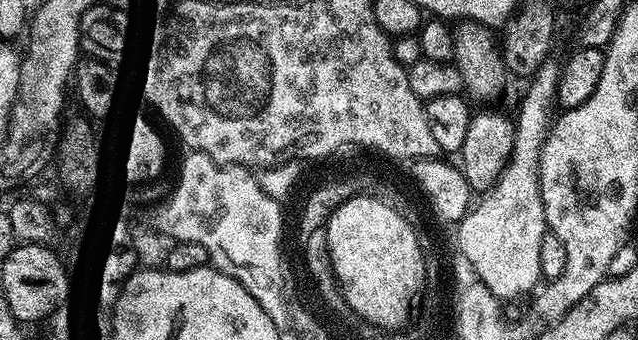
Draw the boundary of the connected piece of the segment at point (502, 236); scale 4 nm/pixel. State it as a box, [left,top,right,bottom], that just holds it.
[457,60,560,300]

